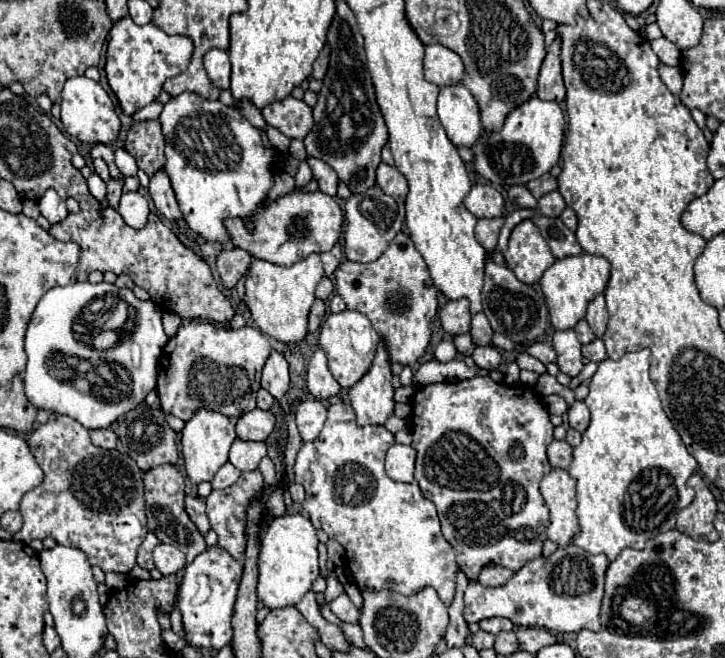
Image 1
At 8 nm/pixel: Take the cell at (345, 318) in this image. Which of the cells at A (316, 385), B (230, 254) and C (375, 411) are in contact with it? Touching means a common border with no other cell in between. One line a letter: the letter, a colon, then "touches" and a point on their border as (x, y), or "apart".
A: touches (330, 370)
B: apart
C: touches (367, 369)

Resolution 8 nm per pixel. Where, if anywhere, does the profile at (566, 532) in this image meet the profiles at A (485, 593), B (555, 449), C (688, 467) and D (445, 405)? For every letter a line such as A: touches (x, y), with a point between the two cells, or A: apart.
A: touches (565, 545)
B: touches (559, 468)
C: touches (577, 504)
D: touches (545, 503)

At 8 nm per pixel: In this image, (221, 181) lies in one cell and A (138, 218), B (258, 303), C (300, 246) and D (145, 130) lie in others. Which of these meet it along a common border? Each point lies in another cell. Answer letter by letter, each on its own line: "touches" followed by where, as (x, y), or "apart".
A: apart
B: apart
C: touches (227, 229)
D: touches (164, 141)

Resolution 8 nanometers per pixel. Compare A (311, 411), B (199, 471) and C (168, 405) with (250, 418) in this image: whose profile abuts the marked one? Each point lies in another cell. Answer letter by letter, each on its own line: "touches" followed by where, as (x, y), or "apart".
A: apart
B: touches (234, 429)
C: touches (246, 412)

